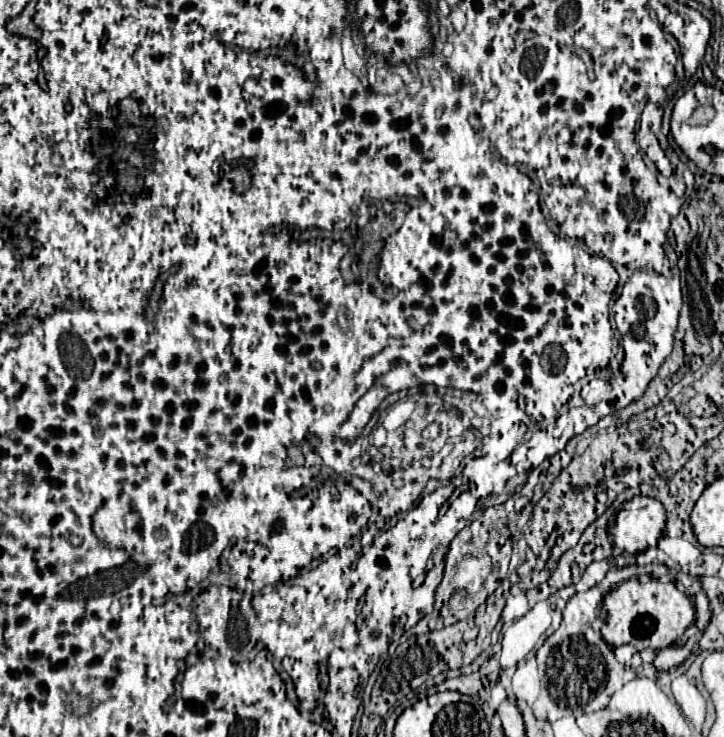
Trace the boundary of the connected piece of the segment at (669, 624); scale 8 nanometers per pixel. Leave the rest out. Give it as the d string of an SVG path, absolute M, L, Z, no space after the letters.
M659 578L649 580L625 580L615 586L605 598L601 610L605 612L605 620L601 626L601 634L611 646L629 644L639 652L643 648L663 650L675 644L685 628L695 622L695 610L687 594L679 592L673 582L661 582Z

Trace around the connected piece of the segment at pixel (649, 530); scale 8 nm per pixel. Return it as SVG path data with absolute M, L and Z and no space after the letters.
M633 496L623 502L621 510L615 516L611 528L613 544L623 552L637 554L651 546L657 546L657 540L665 530L665 508L655 498Z

